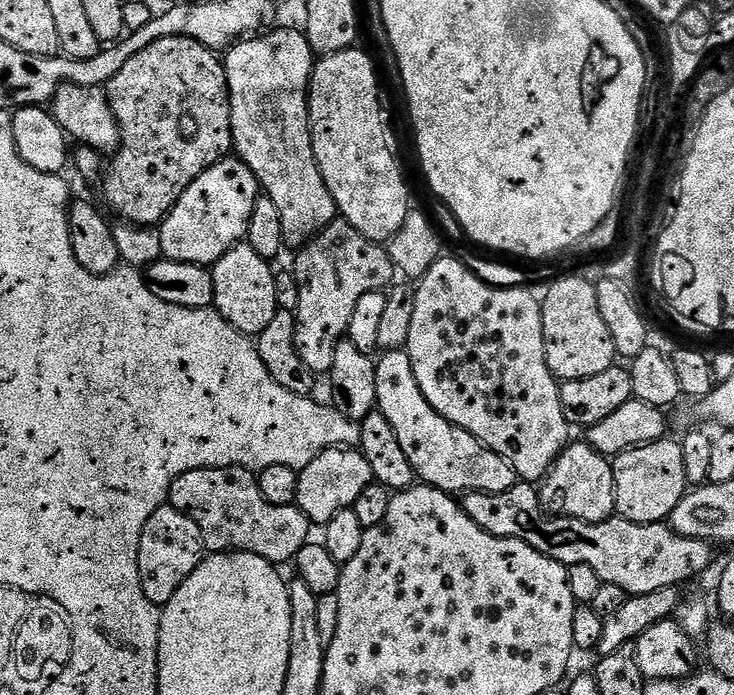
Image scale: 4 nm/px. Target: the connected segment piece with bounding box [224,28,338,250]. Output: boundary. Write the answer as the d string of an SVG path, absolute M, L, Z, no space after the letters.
M278 28L269 31L266 35L245 38L237 41L231 48L227 49L224 56L225 68L227 70L228 93L230 94L230 122L232 123L232 146L235 155L254 174L256 181L260 183L263 195L274 202L274 207L278 209L278 215L282 218L282 238L285 249L299 250L308 241L318 235L330 222L337 219L338 213L336 203L322 178L322 170L318 170L318 162L314 158L314 146L312 145L312 127L308 124L308 86L312 79L312 69L314 67L314 53L303 31L282 30Z

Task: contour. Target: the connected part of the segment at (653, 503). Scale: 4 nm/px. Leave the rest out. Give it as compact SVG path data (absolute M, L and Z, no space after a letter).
M665 438L626 450L612 460L614 470L615 515L635 524L662 524L671 517L674 506L682 502L690 485L680 440Z

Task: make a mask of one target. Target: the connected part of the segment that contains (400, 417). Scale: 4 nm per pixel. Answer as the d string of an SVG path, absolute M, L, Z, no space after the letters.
M388 350L376 360L376 402L378 410L394 426L398 446L402 446L410 466L414 466L417 481L449 494L466 492L505 492L518 477L510 462L490 450L466 430L451 424L422 394L412 373L407 351Z

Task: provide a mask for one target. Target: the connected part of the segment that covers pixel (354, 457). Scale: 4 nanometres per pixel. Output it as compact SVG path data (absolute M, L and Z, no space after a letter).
M344 446L328 448L299 473L297 507L307 514L311 523L318 522L320 526L326 524L334 514L350 508L366 486L374 482L373 471L364 454L359 449Z

